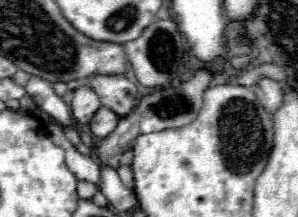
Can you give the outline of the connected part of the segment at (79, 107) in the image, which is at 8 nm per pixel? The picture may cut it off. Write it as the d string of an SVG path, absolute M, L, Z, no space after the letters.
M83 85L83 87L73 91L71 109L73 109L73 119L79 125L87 125L99 107L101 107L99 97L89 85Z

